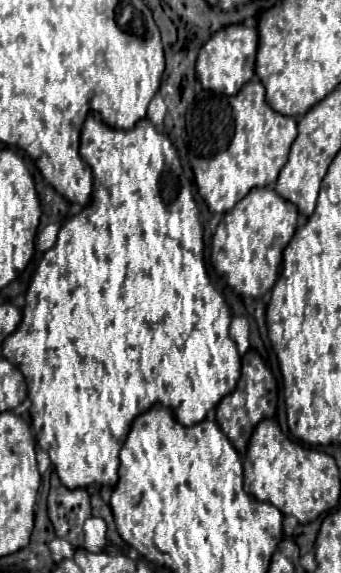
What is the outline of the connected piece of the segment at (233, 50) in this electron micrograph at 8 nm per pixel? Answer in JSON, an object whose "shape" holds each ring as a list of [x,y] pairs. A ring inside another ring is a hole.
{"shape":[[[235,24],[213,34],[197,56],[197,78],[205,90],[235,96],[255,74],[257,60],[257,28]]]}

